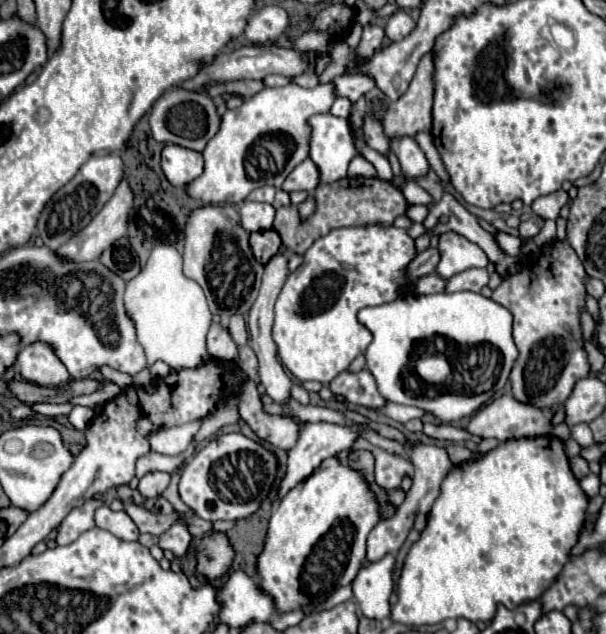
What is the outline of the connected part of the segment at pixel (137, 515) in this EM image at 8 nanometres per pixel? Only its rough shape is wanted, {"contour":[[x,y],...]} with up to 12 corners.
{"contour":[[135,504],[125,512],[141,532],[163,534],[179,520],[177,512],[153,514]]}

